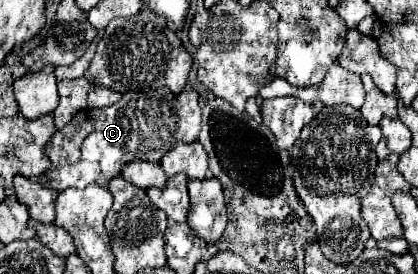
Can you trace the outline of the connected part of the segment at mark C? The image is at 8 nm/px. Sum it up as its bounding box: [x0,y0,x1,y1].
[39,87,201,193]

